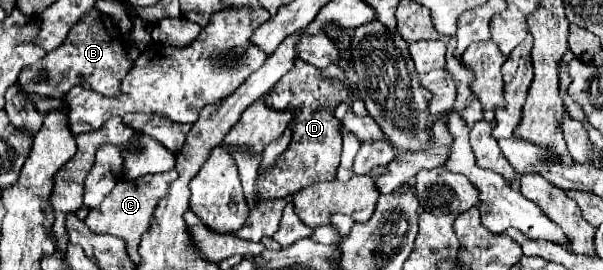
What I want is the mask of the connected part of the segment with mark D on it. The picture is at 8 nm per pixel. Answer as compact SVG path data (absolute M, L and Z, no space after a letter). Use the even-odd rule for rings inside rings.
M297 60L293 70L289 72L289 84L293 92L291 110L295 114L295 118L289 124L289 128L293 130L293 140L289 150L279 156L277 168L273 168L269 174L259 174L257 186L263 200L285 198L289 194L299 192L305 186L329 182L335 178L335 172L339 168L343 136L341 122L333 116L333 110L349 98L349 86L339 82L337 78L323 78L319 68L313 68L303 60Z

